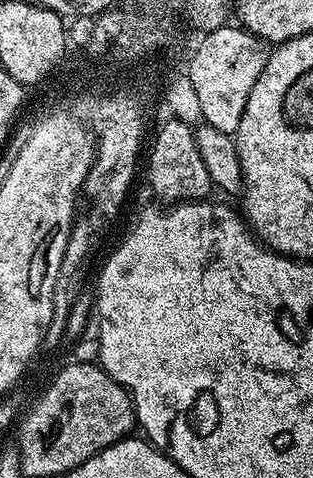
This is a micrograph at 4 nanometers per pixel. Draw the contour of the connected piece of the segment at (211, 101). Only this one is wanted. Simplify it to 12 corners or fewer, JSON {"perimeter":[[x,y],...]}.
{"perimeter":[[222,25],[188,75],[202,121],[234,135],[272,49]]}

